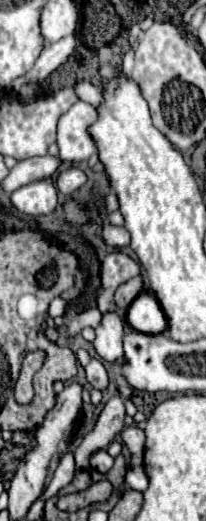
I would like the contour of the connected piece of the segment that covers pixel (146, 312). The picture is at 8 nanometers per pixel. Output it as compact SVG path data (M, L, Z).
M142 291L128 309L128 323L140 333L162 333L168 329L166 315L158 303L158 299L150 291Z

